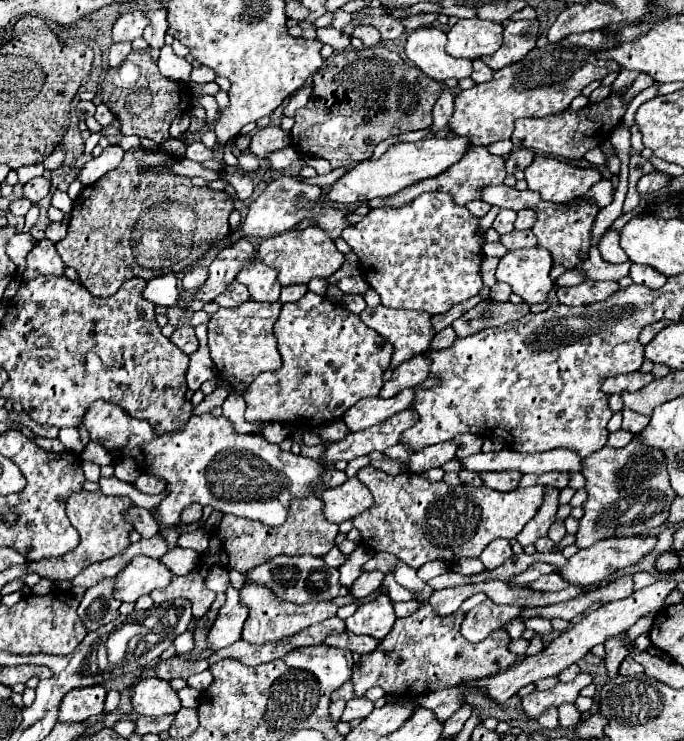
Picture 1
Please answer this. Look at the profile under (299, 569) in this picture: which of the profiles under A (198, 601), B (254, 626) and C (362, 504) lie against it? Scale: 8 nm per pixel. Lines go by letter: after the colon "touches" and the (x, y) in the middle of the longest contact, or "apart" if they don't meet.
A: touches (285, 554)
B: touches (286, 599)
C: apart

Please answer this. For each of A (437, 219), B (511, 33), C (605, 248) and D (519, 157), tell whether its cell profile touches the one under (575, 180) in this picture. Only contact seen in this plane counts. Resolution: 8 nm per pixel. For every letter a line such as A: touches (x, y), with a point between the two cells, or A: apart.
A: apart
B: apart
C: apart
D: touches (530, 163)

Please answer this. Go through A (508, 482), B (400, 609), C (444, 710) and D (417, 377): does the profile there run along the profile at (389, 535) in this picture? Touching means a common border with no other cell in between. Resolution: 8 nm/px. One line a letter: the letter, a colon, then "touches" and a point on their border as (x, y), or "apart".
A: touches (498, 490)
B: apart
C: apart
D: apart

